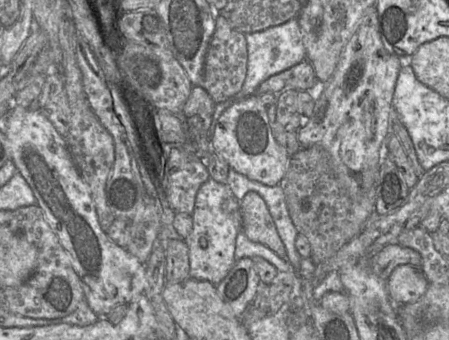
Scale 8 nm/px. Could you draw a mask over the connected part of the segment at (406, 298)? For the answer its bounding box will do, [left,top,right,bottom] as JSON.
[386,264,429,306]

